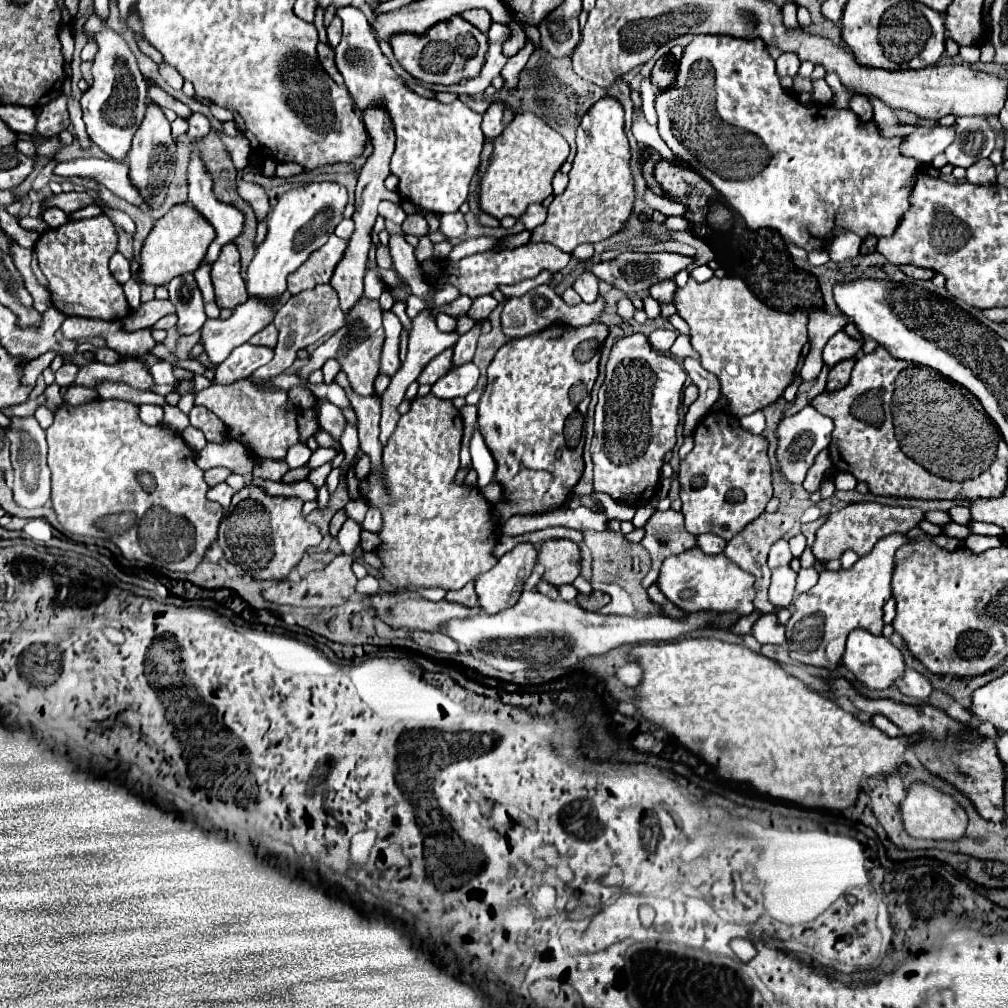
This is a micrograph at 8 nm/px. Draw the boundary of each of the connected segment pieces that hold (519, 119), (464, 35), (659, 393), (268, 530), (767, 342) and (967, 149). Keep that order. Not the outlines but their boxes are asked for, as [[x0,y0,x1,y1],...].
[[481,114,569,220],[391,16,489,84],[591,334,683,508],[217,486,321,580],[673,276,807,418],[945,116,997,168]]

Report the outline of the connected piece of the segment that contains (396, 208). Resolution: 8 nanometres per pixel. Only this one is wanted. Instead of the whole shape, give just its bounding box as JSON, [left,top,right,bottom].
[379,202,405,224]

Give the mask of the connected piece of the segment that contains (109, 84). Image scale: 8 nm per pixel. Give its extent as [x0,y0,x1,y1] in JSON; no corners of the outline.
[81,12,147,162]

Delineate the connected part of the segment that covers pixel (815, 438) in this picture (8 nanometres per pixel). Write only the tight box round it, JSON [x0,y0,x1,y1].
[777,406,833,484]

